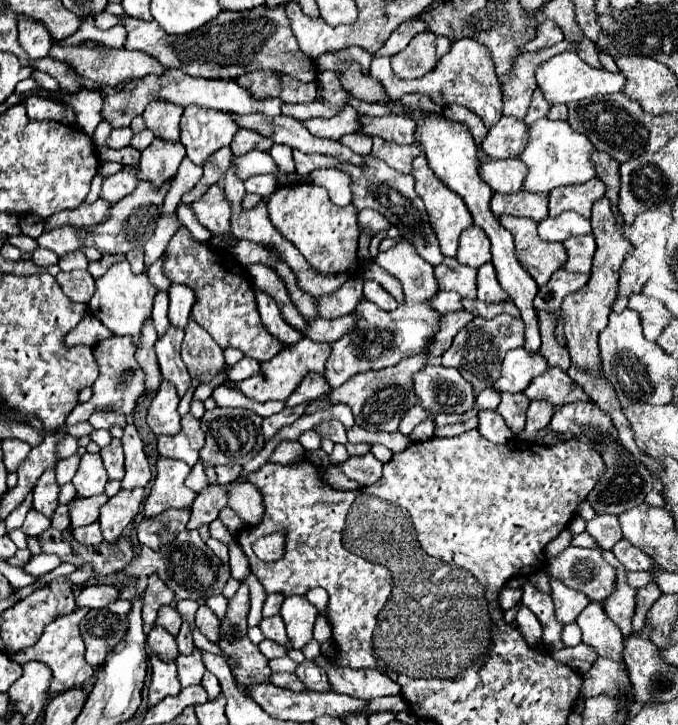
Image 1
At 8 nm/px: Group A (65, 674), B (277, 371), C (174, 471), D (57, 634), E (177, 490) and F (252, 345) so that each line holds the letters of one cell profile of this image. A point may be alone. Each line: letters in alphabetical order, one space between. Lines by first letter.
A D
B
C E
F

